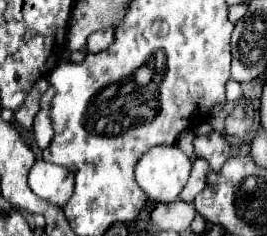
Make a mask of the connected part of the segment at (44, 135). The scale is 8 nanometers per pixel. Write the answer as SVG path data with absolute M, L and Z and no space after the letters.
M49 87L49 91L43 95L41 99L41 111L39 115L35 117L35 125L33 125L33 131L35 131L35 139L37 139L37 145L41 149L45 149L53 137L53 129L51 129L51 99L55 97L55 89Z

